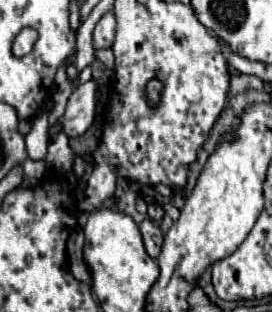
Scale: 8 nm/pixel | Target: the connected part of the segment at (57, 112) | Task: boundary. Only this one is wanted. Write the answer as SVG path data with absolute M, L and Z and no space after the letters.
M76 53L70 57L70 59L68 59L68 61L60 67L60 71L56 73L56 93L54 93L54 101L56 101L56 107L54 107L54 111L52 111L52 115L50 115L50 123L56 123L56 121L60 119L60 115L64 113L66 101L68 101L68 97L70 97L70 93L72 93L72 83L68 81L64 67L74 63L75 59Z

